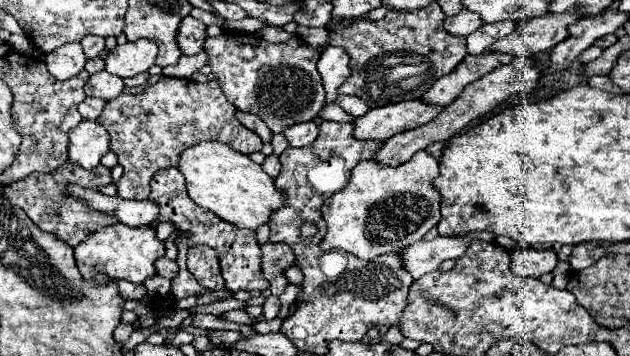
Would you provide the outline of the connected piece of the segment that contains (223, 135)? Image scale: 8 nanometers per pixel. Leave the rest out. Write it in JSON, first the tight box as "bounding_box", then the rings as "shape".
{"bounding_box":[97,77,263,199],"shape":[[[161,77],[157,83],[147,85],[143,93],[121,93],[117,99],[107,101],[97,123],[107,129],[111,151],[125,169],[115,183],[121,199],[147,199],[151,177],[159,169],[175,167],[181,151],[189,145],[221,141],[243,155],[261,151],[263,145],[257,133],[235,121],[235,107],[225,99],[217,81],[197,83],[193,79]]]}

